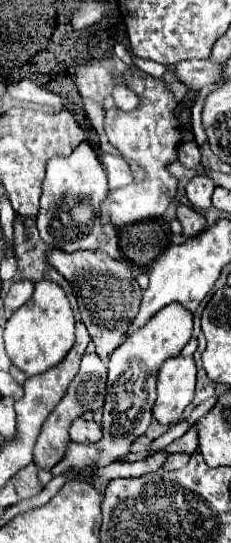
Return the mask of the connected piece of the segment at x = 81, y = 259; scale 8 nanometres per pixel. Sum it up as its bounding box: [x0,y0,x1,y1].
[48,250,142,362]

